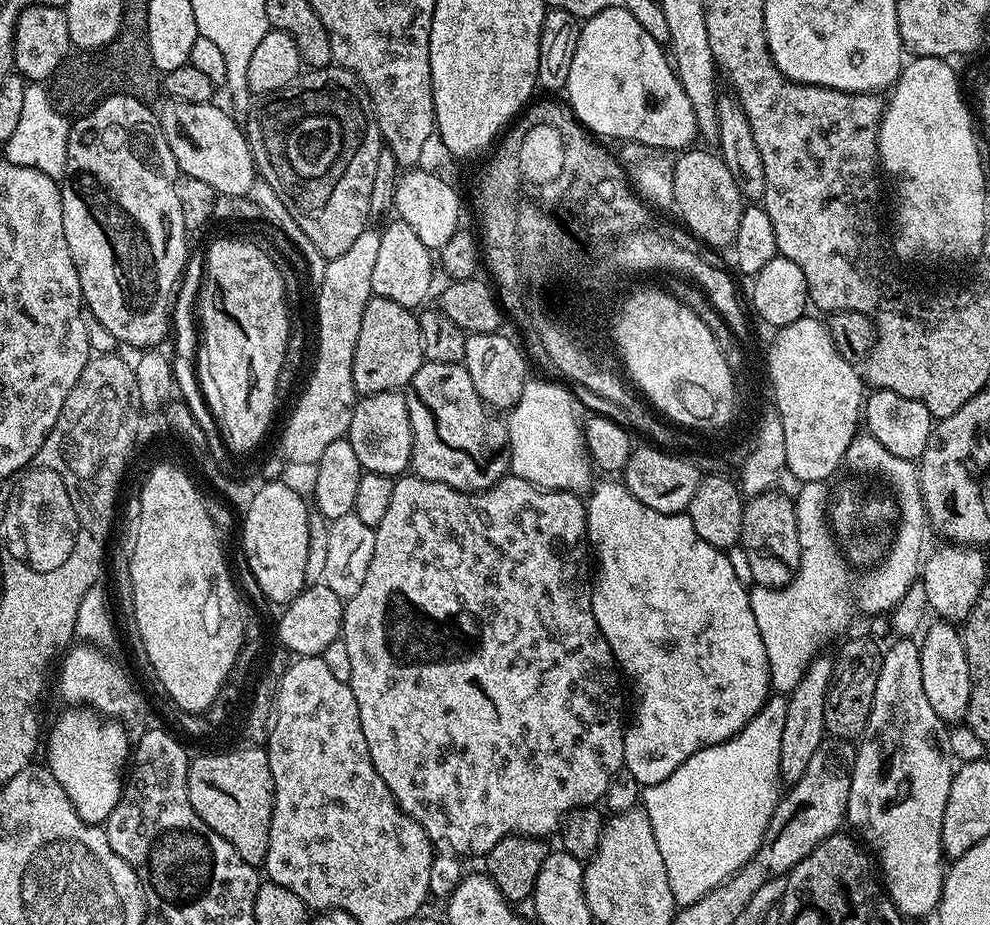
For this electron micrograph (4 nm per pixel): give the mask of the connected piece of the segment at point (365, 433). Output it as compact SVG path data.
M403 391L379 392L357 399L352 410L346 439L354 446L358 462L364 472L386 474L393 478L409 471L412 463L414 426L410 422L410 400Z

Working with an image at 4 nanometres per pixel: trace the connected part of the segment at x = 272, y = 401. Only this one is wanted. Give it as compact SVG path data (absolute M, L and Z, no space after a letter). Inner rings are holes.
M216 240L209 248L206 248L206 259L204 261L204 283L200 286L198 297L198 351L196 354L196 371L200 377L200 389L204 395L204 401L208 403L208 409L212 412L224 437L225 445L236 452L248 452L251 448L256 448L260 444L260 439L268 432L268 427L272 424L272 415L276 412L278 397L276 387L280 371L284 365L284 355L288 349L288 300L284 297L284 276L280 273L280 268L259 248L256 244L251 244L248 240Z

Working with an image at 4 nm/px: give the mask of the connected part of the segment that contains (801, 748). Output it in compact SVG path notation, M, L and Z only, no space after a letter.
M817 655L810 667L802 674L798 686L794 686L792 692L787 693L786 722L782 726L782 750L780 751L780 778L785 785L791 786L802 778L806 765L810 763L810 757L814 750L826 738L824 723L826 722L826 698L828 687L832 681L831 655Z

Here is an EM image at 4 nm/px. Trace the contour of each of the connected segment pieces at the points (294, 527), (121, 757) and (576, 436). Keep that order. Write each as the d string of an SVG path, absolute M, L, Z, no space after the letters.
M287 482L261 483L248 512L243 513L244 520L244 556L248 559L248 568L260 587L260 592L268 600L279 606L287 605L297 594L305 589L306 556L308 538L308 515L310 504L303 500Z
M72 706L56 720L52 733L47 733L46 748L48 744L48 760L46 767L52 771L54 778L66 790L74 810L88 824L103 825L108 815L118 806L120 796L124 792L126 783L126 765L130 760L130 740L128 744L129 729L119 720L105 718L95 708L87 706Z
M529 379L522 390L522 398L510 409L506 423L506 452L512 463L510 472L549 492L584 494L589 491L594 477L582 447L582 428L578 420L576 424L576 412L572 409L574 396L563 383L554 383Z

